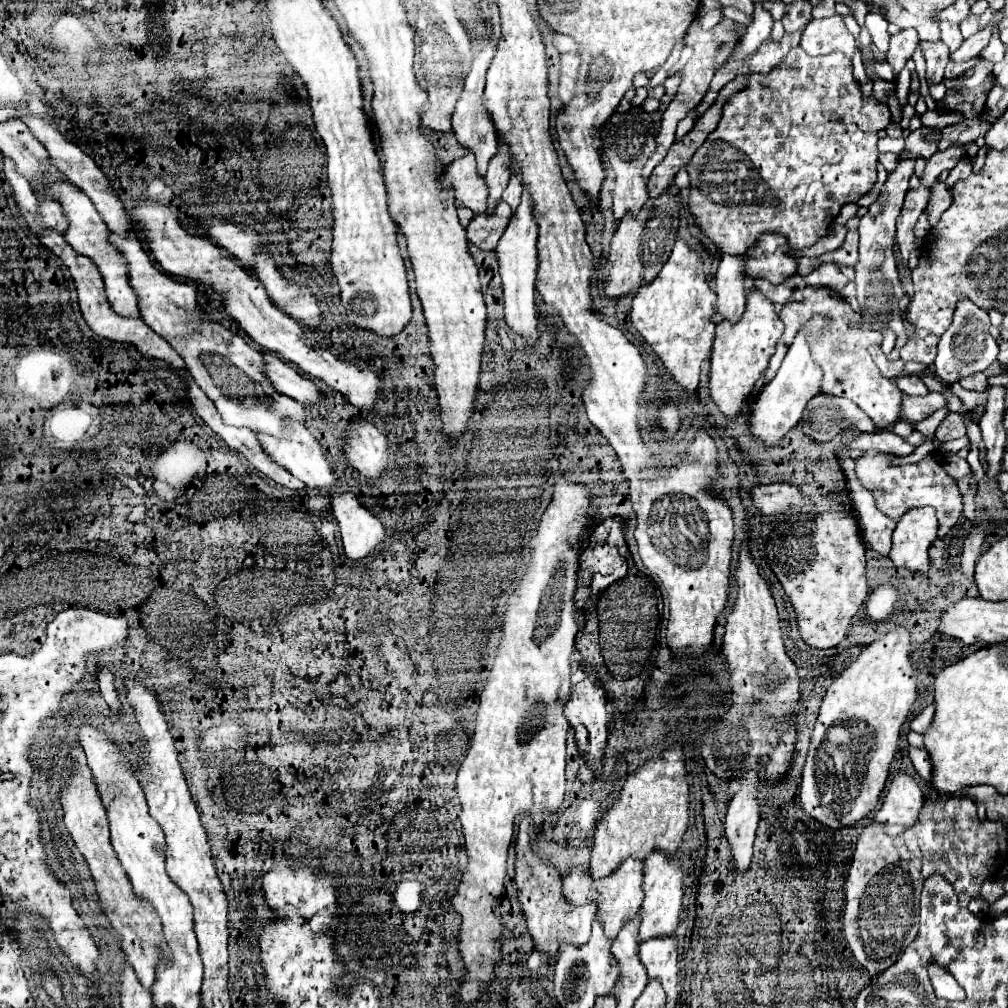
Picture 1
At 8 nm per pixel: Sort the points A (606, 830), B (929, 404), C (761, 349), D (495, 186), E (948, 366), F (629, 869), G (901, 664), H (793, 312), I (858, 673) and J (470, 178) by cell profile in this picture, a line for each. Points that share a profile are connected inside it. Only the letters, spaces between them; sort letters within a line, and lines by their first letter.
A
B
C
D
E
F
G I
H
J

